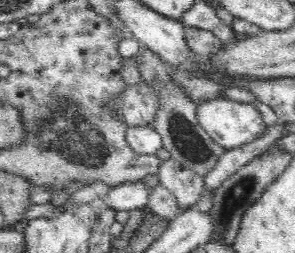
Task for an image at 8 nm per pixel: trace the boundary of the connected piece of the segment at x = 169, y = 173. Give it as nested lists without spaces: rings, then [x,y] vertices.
[[[173,159],[163,162],[158,177],[159,183],[171,191],[181,211],[195,208],[206,189],[204,176]]]

